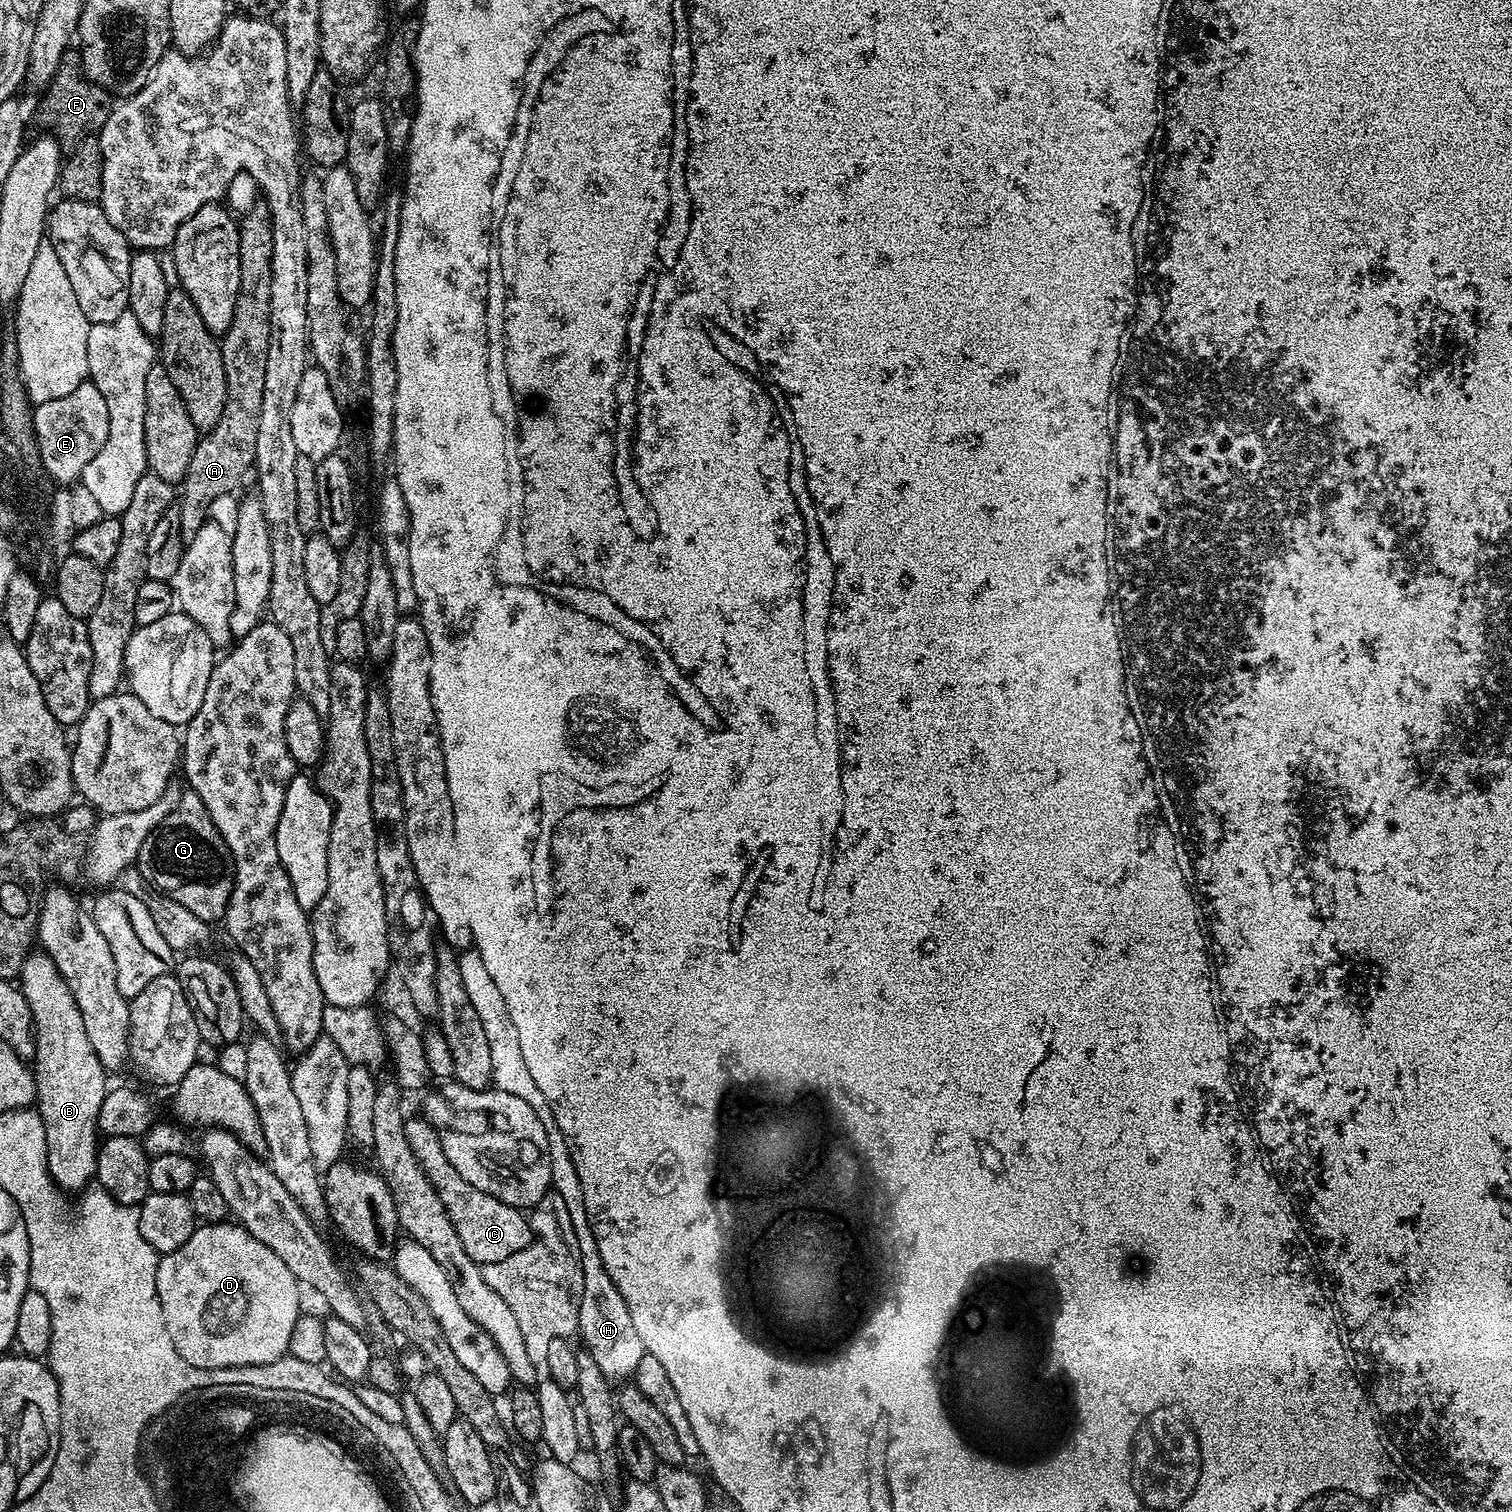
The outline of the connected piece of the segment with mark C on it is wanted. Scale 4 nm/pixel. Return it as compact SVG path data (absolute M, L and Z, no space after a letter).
M409 1115L404 1129L414 1158L422 1166L426 1178L430 1178L434 1190L438 1190L438 1198L442 1198L442 1206L446 1206L446 1214L450 1214L450 1222L454 1222L454 1230L458 1230L458 1238L462 1238L462 1246L466 1246L466 1254L470 1254L472 1261L481 1266L502 1262L510 1258L510 1254L518 1254L518 1250L532 1244L532 1225L521 1209L478 1190L478 1186L470 1186L470 1182L450 1166L450 1158L446 1158L446 1150L442 1150L440 1134L431 1119Z

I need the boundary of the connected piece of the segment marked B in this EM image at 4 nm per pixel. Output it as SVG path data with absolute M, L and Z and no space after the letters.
M43 950L29 952L18 977L18 987L24 993L26 1002L32 1011L32 1021L36 1027L36 1054L34 1057L34 1075L36 1078L36 1098L38 1111L44 1123L46 1134L46 1162L48 1173L61 1193L79 1194L93 1183L96 1175L96 1149L98 1147L98 1114L102 1110L102 1102L110 1091L109 1077L102 1062L98 1062L98 1054L94 1054L94 1046L90 1046L90 1038L86 1038L86 1026L82 1026L82 1014L74 1002L74 994L70 994L70 986L58 974L58 966Z

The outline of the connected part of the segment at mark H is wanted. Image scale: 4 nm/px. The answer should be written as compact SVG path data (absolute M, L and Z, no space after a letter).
M464 950L459 953L458 959L462 986L466 994L470 994L470 1003L474 1005L474 1011L478 1013L478 1018L486 1029L486 1042L490 1042L492 1084L495 1091L514 1094L522 1098L522 1102L530 1102L530 1110L538 1114L538 1122L542 1122L542 1130L546 1130L546 1142L550 1146L552 1188L558 1194L562 1194L562 1202L566 1202L566 1210L570 1210L582 1262L584 1293L580 1303L578 1336L584 1339L583 1347L593 1356L594 1361L598 1362L599 1369L608 1381L627 1381L635 1373L638 1362L642 1362L642 1358L646 1355L644 1343L642 1338L638 1338L638 1330L634 1330L630 1310L626 1310L626 1302L622 1302L622 1294L618 1294L618 1286L610 1282L610 1274L606 1274L606 1266L602 1266L602 1258L598 1254L598 1242L592 1233L582 1198L582 1182L578 1182L578 1170L574 1170L572 1155L562 1138L562 1130L558 1130L558 1122L554 1122L554 1114L546 1094L542 1094L534 1078L530 1078L526 1058L522 1058L522 1045L518 1042L518 1029L514 1027L514 1022L510 1022L510 1010L506 1010L506 1002L502 1002L502 994L498 994L498 986L494 986L494 978L490 978L482 962L482 954L475 950Z

